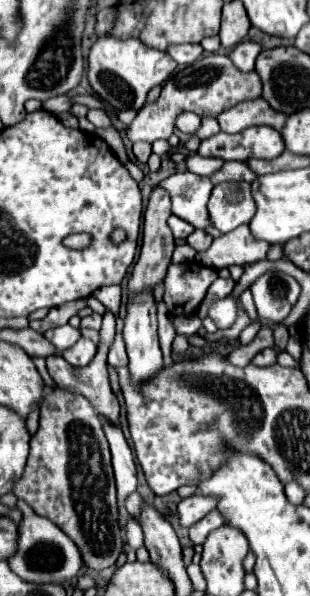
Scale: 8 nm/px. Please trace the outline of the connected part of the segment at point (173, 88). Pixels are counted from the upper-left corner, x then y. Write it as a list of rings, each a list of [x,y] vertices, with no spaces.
[[[208,54],[166,80],[160,98],[154,104],[146,104],[138,112],[134,122],[128,126],[128,138],[132,142],[138,140],[154,142],[158,138],[168,140],[174,134],[174,122],[182,112],[194,112],[198,116],[216,118],[220,112],[232,108],[234,104],[254,100],[260,96],[262,96],[262,82],[254,70],[240,72],[226,54]]]

